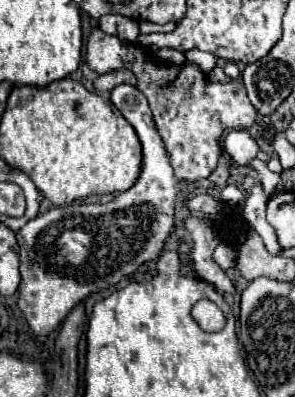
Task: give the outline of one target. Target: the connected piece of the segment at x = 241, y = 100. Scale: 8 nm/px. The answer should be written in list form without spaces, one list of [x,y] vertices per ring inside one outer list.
[[[94,29],[88,39],[86,63],[96,73],[114,71],[120,67],[134,71],[138,89],[148,97],[158,133],[162,135],[170,153],[176,181],[198,181],[208,177],[218,167],[222,155],[222,131],[248,129],[256,119],[256,109],[252,107],[240,81],[230,81],[226,85],[210,83],[194,65],[158,65],[154,63],[150,49],[120,41],[118,37],[106,35],[100,29]]]

